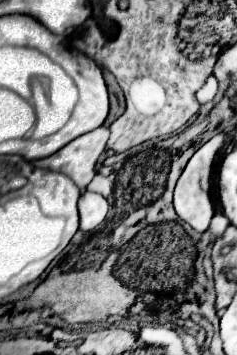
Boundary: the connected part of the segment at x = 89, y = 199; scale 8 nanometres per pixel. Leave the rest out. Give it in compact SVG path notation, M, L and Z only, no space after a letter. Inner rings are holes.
M83 192L79 198L79 230L83 232L93 232L107 216L105 210L105 198L101 194L93 194L93 192Z

